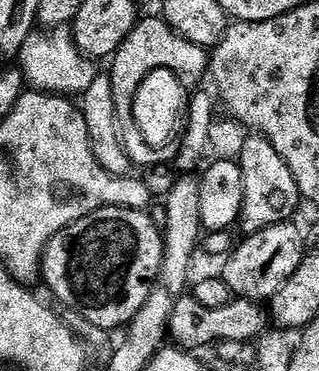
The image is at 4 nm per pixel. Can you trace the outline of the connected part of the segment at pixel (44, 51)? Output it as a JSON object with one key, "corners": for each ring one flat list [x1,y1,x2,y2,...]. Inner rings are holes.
{"corners":[[66,25,34,31,23,44,18,58,18,67,31,90,67,97,81,96,95,84,98,76,95,65,80,52,73,30]]}

